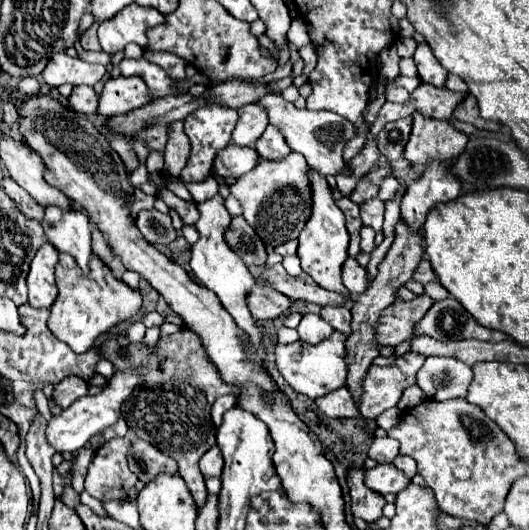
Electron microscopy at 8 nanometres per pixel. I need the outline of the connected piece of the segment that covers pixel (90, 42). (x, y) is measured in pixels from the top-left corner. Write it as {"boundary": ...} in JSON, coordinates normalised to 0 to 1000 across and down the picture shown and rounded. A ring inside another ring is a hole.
{"boundary":[[[170,47],[155,70],[151,70],[151,85],[163,92],[163,96],[189,96],[189,81],[185,81],[185,70],[181,70],[181,58],[185,51],[181,47]]]}

